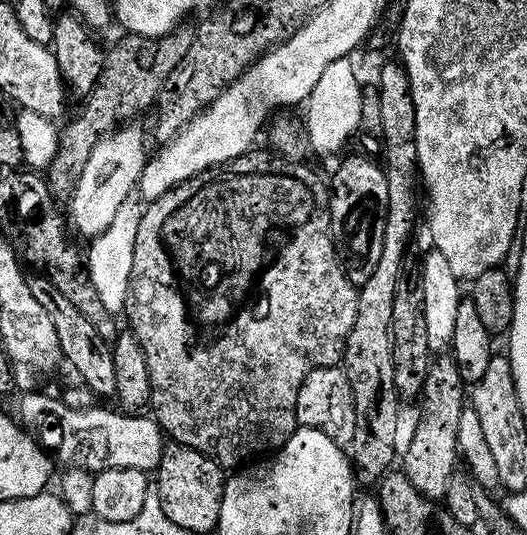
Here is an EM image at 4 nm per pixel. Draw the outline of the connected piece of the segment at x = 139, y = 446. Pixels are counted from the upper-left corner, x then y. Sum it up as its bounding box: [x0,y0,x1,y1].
[17,394,165,473]

